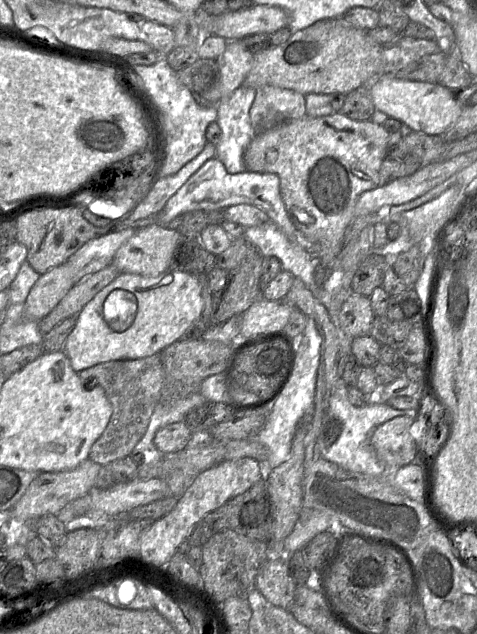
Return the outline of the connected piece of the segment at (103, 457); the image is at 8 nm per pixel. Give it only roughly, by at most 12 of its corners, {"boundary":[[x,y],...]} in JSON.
{"boundary":[[160,354],[79,372],[112,405],[89,459],[132,453],[161,397]]}

